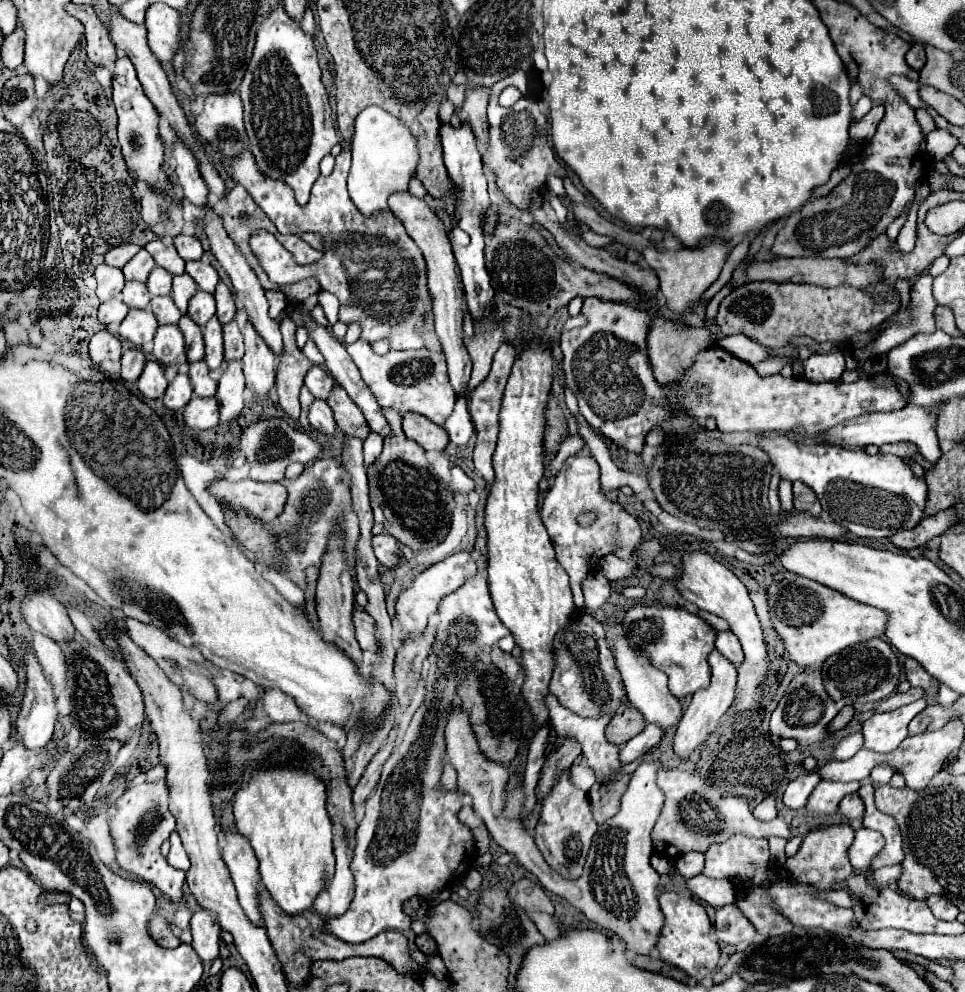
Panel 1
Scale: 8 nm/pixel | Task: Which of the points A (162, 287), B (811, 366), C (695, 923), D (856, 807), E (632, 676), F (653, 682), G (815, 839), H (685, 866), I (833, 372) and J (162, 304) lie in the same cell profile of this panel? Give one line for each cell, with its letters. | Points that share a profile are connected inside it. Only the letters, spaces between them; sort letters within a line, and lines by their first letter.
A
B I
C
D
E F
G
H
J

